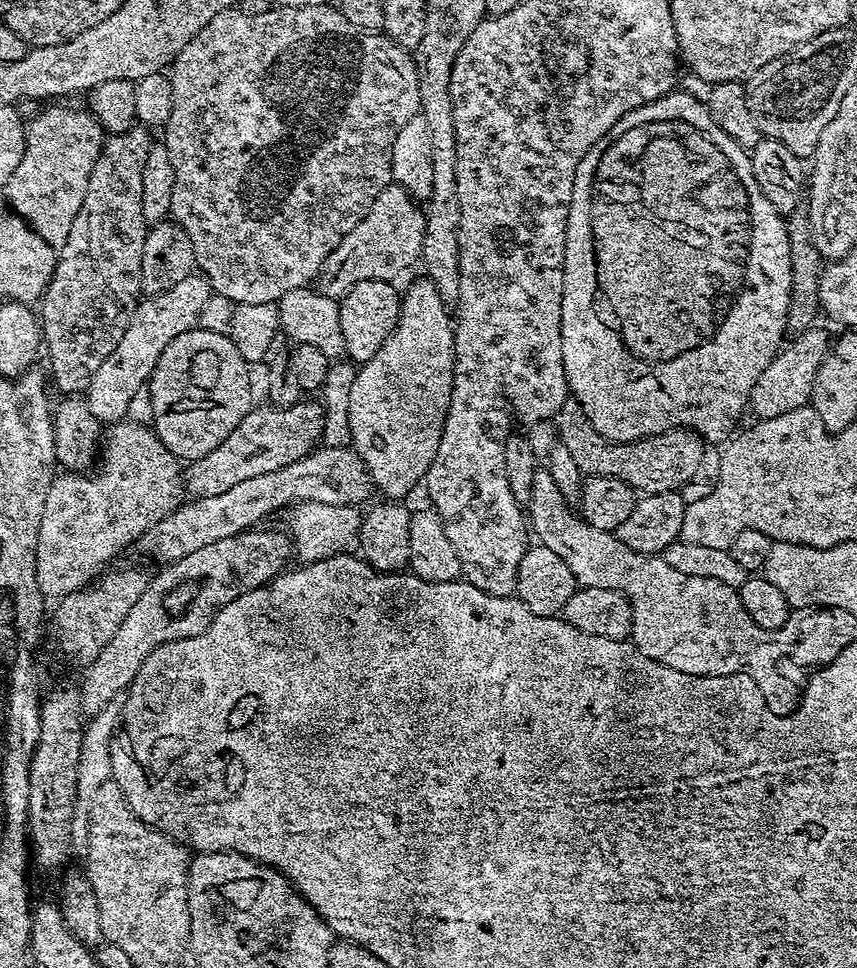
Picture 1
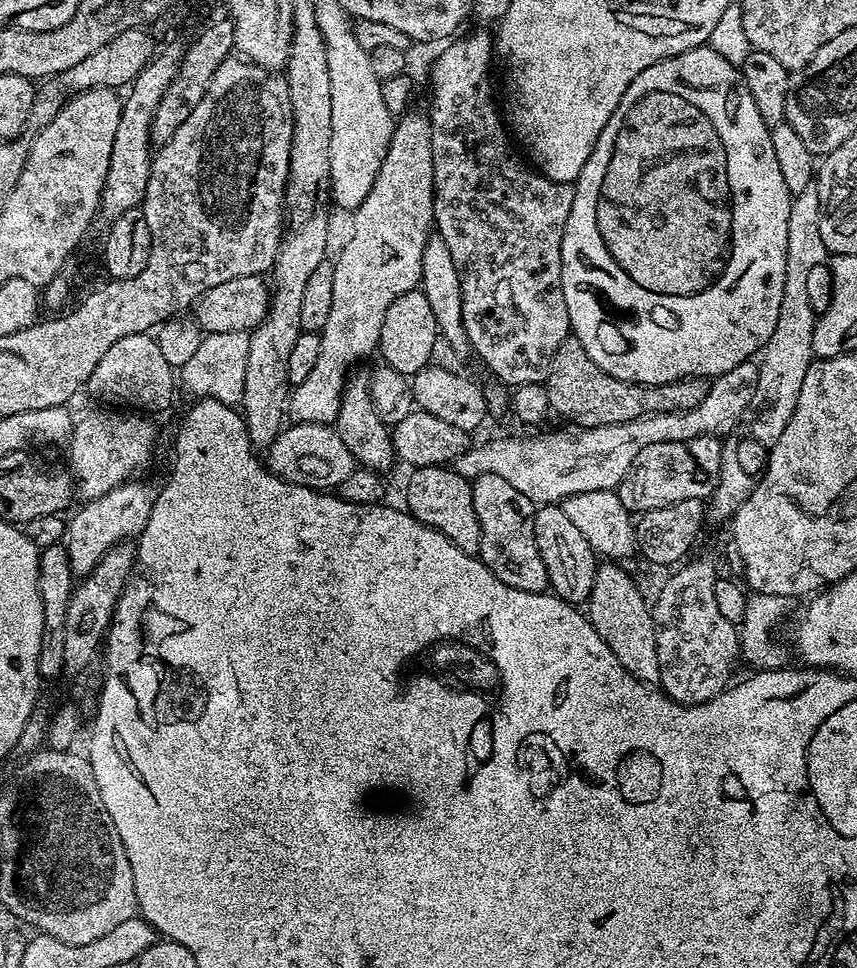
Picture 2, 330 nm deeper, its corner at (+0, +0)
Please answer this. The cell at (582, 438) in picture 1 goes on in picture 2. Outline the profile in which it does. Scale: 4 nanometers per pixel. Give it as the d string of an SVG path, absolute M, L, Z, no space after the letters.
M571 334L562 342L562 346L558 346L558 350L554 350L546 381L551 411L573 420L576 423L573 425L581 429L634 422L634 418L650 414L694 410L694 406L702 406L706 394L710 394L711 385L712 380L706 376L687 376L684 380L665 384L622 382L606 374L606 370L594 366L590 354L582 350L582 342L578 342L578 338Z

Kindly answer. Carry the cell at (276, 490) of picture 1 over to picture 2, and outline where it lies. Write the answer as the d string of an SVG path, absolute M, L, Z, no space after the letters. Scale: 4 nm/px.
M743 360L738 366L734 366L734 370L726 370L726 374L715 377L710 386L710 394L706 394L706 398L702 401L702 406L694 406L694 410L682 410L681 412L667 412L666 414L650 414L642 418L634 418L634 422L618 422L614 426L598 426L597 428L586 428L583 430L572 430L576 432L544 432L541 436L504 436L501 440L492 440L489 444L473 443L462 454L458 454L456 460L453 460L450 467L453 472L460 476L465 476L467 480L473 481L482 474L498 474L498 478L506 478L506 482L510 482L510 486L514 486L514 490L518 490L518 494L526 494L526 498L530 498L532 503L537 506L545 504L559 505L568 496L583 494L586 491L610 491L620 485L622 478L626 476L630 470L630 466L634 462L634 458L638 454L642 454L642 450L646 450L646 446L654 446L654 442L688 442L690 438L698 438L699 436L714 436L717 438L728 438L732 431L736 428L736 423L744 416L744 411L748 407L753 407L756 398L756 387L758 386L758 367L753 364L752 360Z

